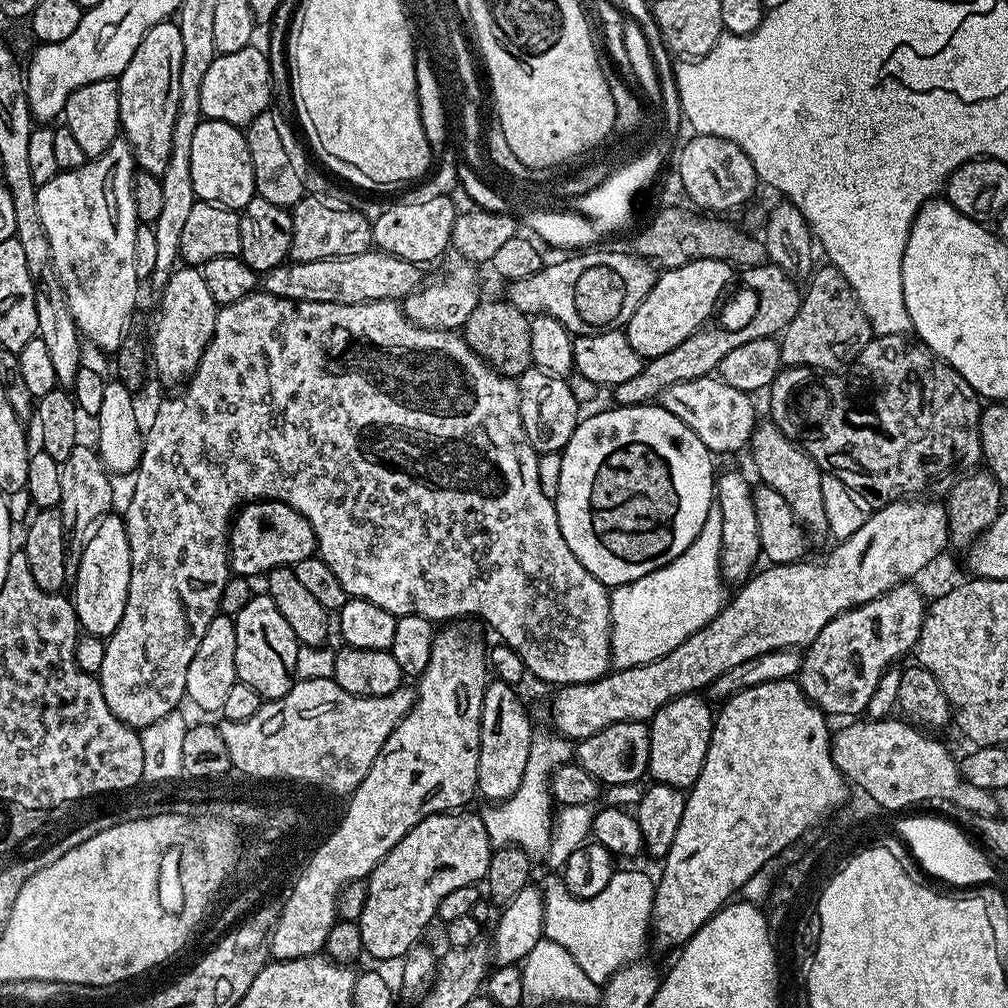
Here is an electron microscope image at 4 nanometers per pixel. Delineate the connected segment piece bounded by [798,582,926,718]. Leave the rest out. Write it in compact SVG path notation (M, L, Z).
M912 582L899 584L878 598L835 616L822 626L822 634L803 649L798 688L817 704L813 705L821 713L829 717L848 716L844 718L867 713L878 678L897 663L899 656L915 649L922 634L926 599L914 585Z

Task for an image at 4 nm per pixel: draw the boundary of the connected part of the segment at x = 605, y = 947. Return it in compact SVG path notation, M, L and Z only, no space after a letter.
M617 870L602 894L594 898L578 898L566 890L559 875L548 876L542 883L544 935L566 946L574 954L574 962L595 984L603 986L619 968L639 961L644 947L650 944L650 925L656 886L653 877L644 872Z

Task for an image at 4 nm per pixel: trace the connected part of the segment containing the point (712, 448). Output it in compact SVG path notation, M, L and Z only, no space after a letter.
M719 375L703 376L686 382L674 382L658 397L660 407L670 410L674 418L686 422L708 451L713 454L719 452L736 452L739 448L749 447L752 431L756 429L758 417L756 408L752 405L753 397L742 390L734 390Z

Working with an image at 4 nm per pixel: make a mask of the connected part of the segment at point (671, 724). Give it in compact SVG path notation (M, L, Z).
M700 694L679 696L666 702L666 706L662 706L662 710L658 710L658 714L652 716L648 724L650 734L648 776L655 783L688 790L698 778L706 762L706 750L710 746L714 723L714 708L711 708L702 697Z

